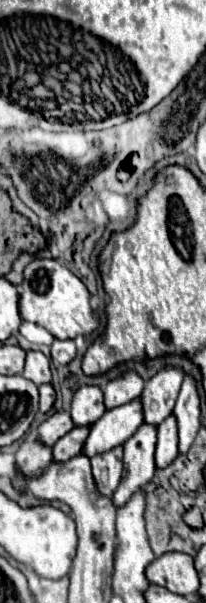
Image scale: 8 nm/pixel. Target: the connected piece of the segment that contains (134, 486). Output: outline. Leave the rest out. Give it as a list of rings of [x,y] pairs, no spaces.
[[[142,424],[126,442],[124,442],[124,476],[114,492],[112,500],[116,506],[122,506],[130,500],[136,490],[142,490],[146,482],[154,476],[156,462],[156,434],[158,428],[154,424]]]

